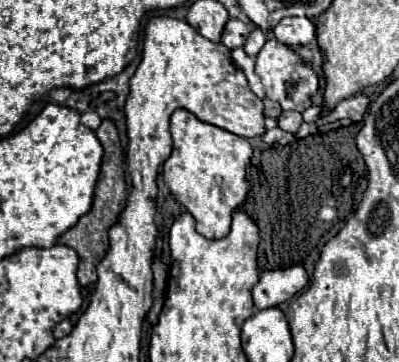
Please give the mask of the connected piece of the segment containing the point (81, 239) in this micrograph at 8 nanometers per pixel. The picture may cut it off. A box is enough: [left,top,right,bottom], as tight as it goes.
[59,119,127,287]

